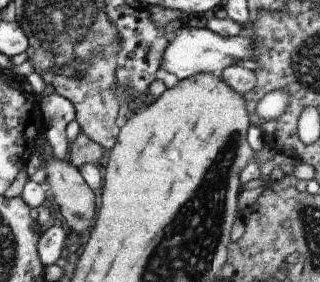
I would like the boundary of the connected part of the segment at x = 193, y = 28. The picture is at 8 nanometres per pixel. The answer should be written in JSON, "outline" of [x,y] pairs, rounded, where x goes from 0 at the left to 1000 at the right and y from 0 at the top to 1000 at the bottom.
{"outline":[[[600,78],[584,92],[563,96],[544,138],[516,160],[497,234],[513,252],[547,266],[556,284],[578,284],[613,262],[659,262],[669,252],[697,248],[706,234],[725,234],[725,223],[744,209],[791,209],[797,181],[778,110],[759,110],[731,131],[700,135],[622,82]]]}

